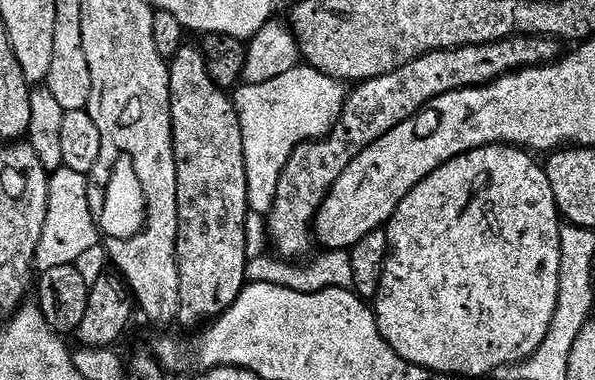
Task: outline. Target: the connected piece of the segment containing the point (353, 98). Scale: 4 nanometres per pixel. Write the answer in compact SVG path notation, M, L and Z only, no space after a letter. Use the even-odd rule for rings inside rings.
M516 37L513 39L502 39L485 45L469 45L468 47L454 47L453 49L441 49L430 51L421 57L417 57L409 65L401 65L393 73L385 73L376 79L365 79L348 94L347 101L343 105L343 112L331 132L322 139L310 143L303 143L289 157L281 177L277 181L276 199L273 201L272 209L265 216L267 220L267 233L270 246L274 254L281 260L299 261L311 251L313 247L313 224L315 215L321 209L329 189L345 173L349 161L357 157L373 141L377 141L389 129L401 125L409 117L413 117L425 104L441 97L445 93L464 91L470 87L483 87L494 79L500 79L502 75L510 75L513 71L521 71L524 67L538 67L544 63L553 63L560 58L560 44L556 40L546 37Z

